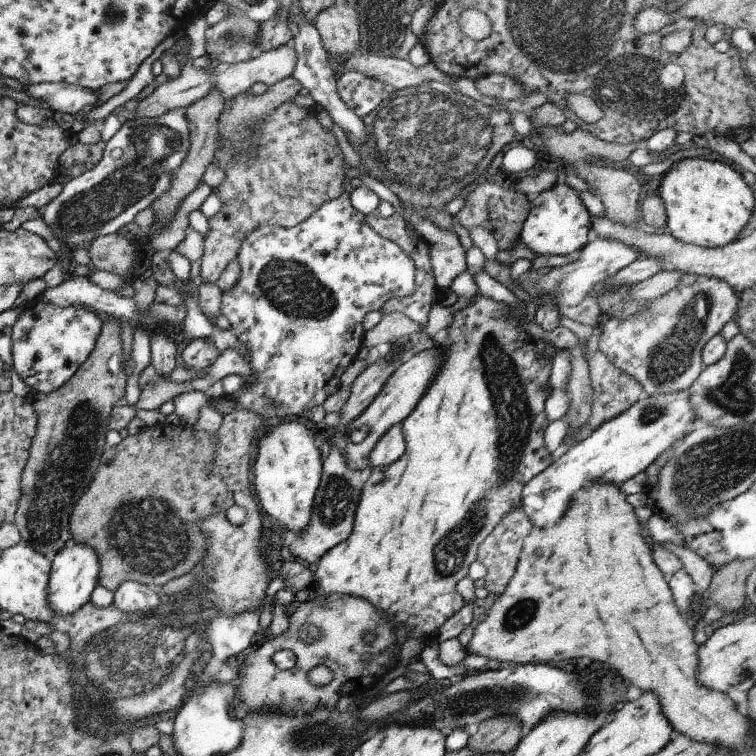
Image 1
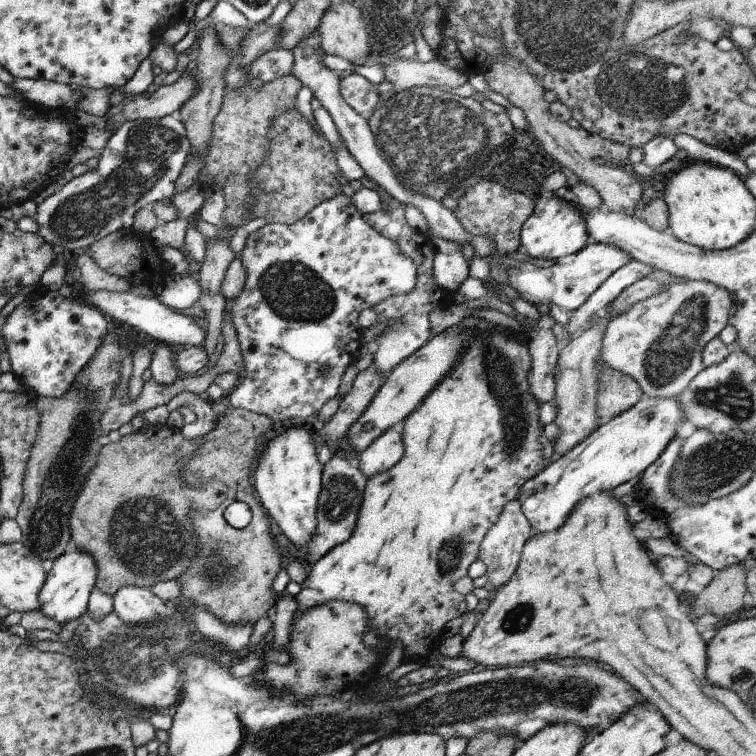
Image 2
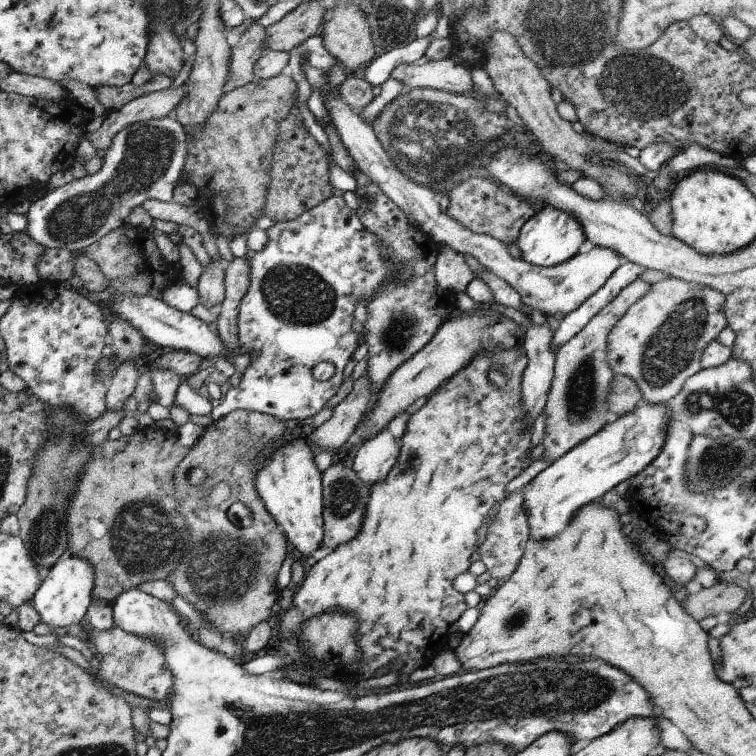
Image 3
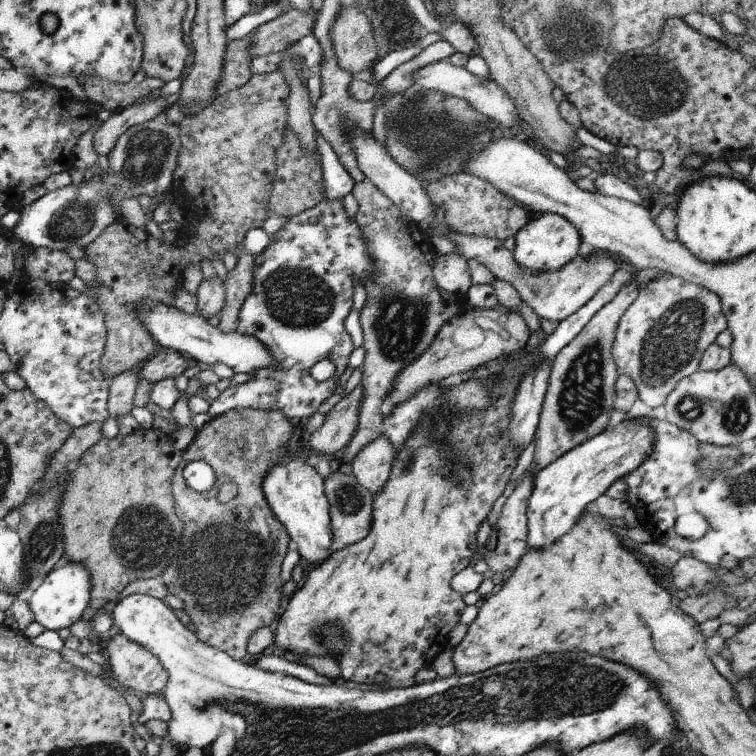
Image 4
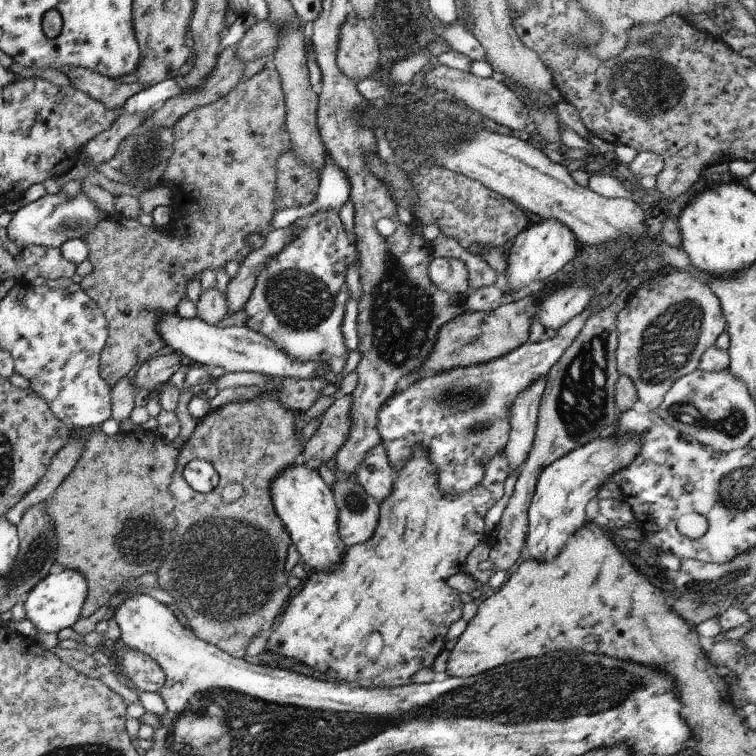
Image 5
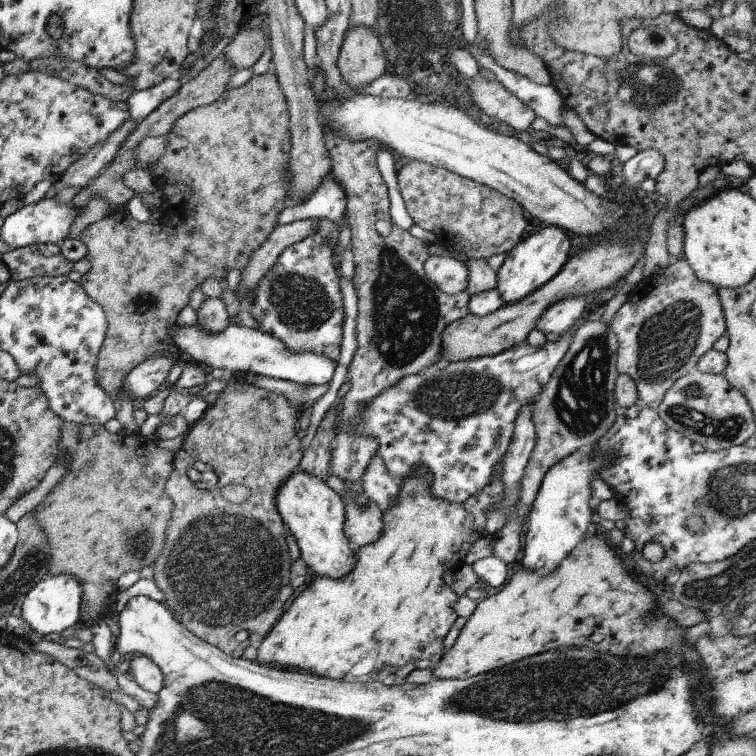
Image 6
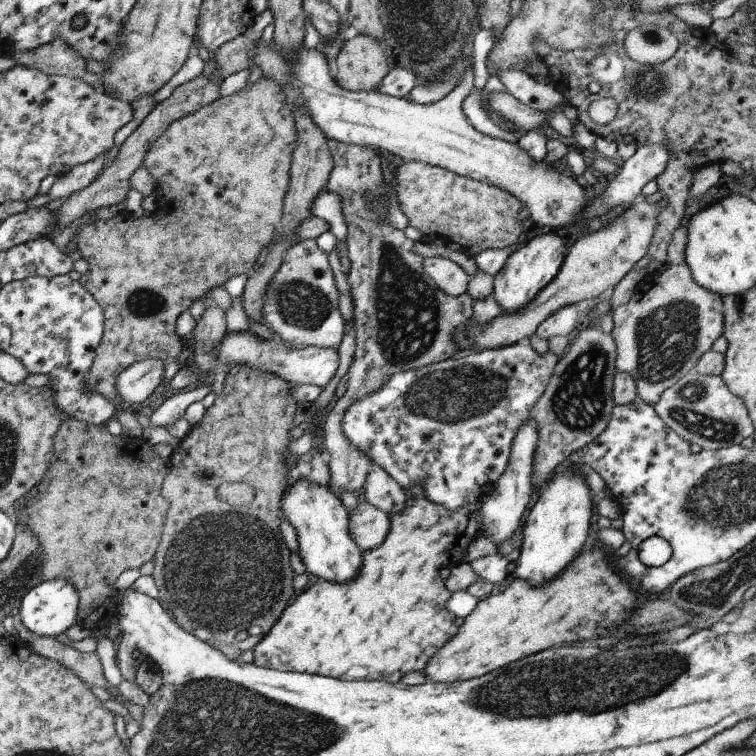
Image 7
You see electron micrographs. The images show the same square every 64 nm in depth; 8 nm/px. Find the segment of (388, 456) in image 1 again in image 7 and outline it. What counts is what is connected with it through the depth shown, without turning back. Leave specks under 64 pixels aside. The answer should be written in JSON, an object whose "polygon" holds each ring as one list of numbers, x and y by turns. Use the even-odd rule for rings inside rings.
{"polygon":[[371,464,359,496,384,513,399,512,405,502,404,490,383,468]]}

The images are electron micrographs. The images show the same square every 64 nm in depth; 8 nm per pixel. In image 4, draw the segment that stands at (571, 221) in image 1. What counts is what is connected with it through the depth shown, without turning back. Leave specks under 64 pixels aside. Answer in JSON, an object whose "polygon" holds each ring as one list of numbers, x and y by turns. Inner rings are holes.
{"polygon":[[541,213,527,221,514,236,515,248,512,257,519,266,534,271,554,271,577,256,582,242,575,225,555,213]]}

